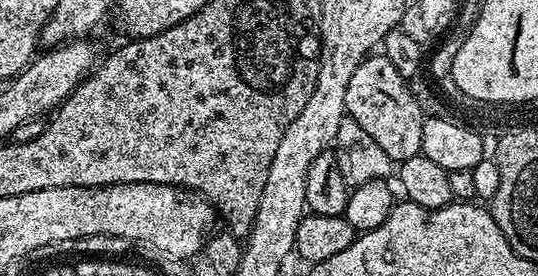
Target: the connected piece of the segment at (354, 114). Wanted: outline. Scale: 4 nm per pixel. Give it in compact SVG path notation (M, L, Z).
M372 54L362 60L353 70L353 78L349 78L349 90L345 90L345 106L347 116L365 130L365 134L373 137L373 142L389 154L392 162L402 162L420 155L421 130L425 119L425 111L419 105L417 97L411 93L412 85L404 80L397 70L393 70L393 62L382 54Z

